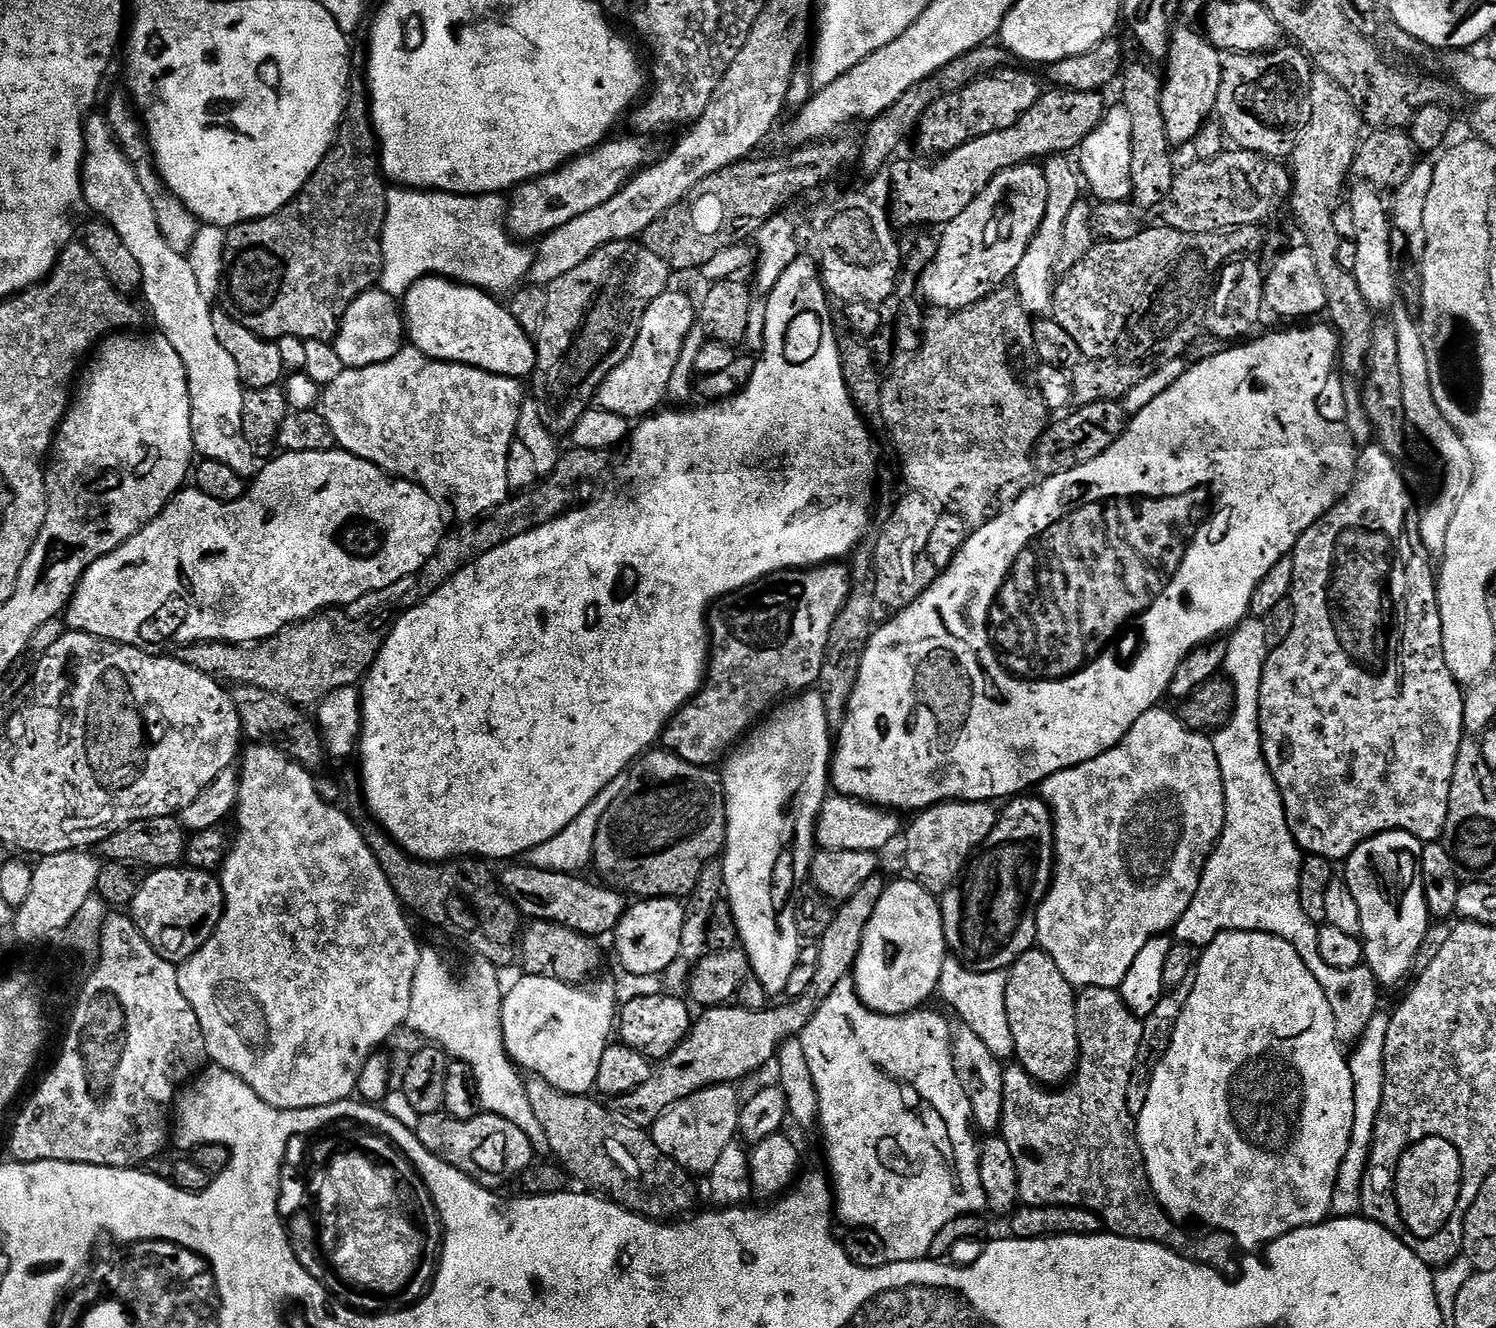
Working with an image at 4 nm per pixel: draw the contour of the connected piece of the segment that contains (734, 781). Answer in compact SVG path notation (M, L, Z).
M809 690L800 693L798 696L785 699L771 715L761 719L759 723L731 749L730 755L722 764L724 801L726 802L726 838L724 839L724 851L722 853L724 890L728 904L731 906L732 913L736 919L736 925L740 931L740 944L749 958L751 975L758 982L762 982L762 986L766 986L768 995L772 998L780 998L787 993L790 973L794 971L794 962L798 962L798 954L802 947L802 941L798 934L798 926L796 925L796 899L798 893L801 891L799 888L802 887L803 884L806 884L810 876L814 845L816 844L816 820L820 816L820 808L824 804L824 798L829 795L830 792L830 765L833 751L834 736L828 726L824 703L822 702L819 691Z

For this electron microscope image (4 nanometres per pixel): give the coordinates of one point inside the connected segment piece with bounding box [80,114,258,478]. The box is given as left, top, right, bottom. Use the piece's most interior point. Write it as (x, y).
(110, 182)

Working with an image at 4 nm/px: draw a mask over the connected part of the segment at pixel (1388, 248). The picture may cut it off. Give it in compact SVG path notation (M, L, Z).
M1360 182L1353 190L1350 203L1353 208L1354 234L1351 241L1357 246L1355 263L1351 270L1358 290L1362 292L1369 307L1373 310L1391 309L1398 300L1398 280L1392 274L1392 234L1393 221L1390 219L1390 208L1380 201L1381 193L1369 183Z

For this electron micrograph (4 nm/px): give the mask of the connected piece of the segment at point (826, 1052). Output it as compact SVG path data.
M852 976L842 978L842 982L838 982L838 986L834 986L830 998L826 998L826 1002L822 1002L822 1006L818 1006L818 1014L814 1014L814 1018L810 1018L810 1022L804 1027L803 1032L799 1035L799 1040L802 1042L802 1050L806 1050L806 1062L810 1062L810 1074L814 1078L814 1086L818 1094L818 1110L820 1111L818 1117L818 1129L824 1135L824 1152L828 1155L828 1168L830 1173L830 1183L834 1189L834 1212L837 1217L840 1216L852 1228L869 1228L874 1230L882 1238L882 1242L886 1242L889 1246L896 1246L896 1244L904 1244L905 1252L902 1252L905 1260L923 1260L930 1246L934 1242L934 1238L938 1238L938 1230L942 1230L942 1226L946 1226L946 1222L954 1222L954 1218L959 1216L971 1216L973 1214L980 1214L988 1207L988 1198L983 1192L982 1178L979 1177L980 1170L980 1148L978 1147L978 1140L972 1137L974 1133L974 1121L972 1119L972 1107L970 1106L970 1098L966 1098L966 1090L962 1090L962 1082L958 1080L958 1074L954 1068L954 1058L952 1057L952 1026L949 1017L939 1016L936 1012L928 1012L929 1010L917 1010L915 1012L907 1012L905 1016L887 1016L886 1014L878 1014L872 1012L867 1008L860 997L856 995L856 982Z

